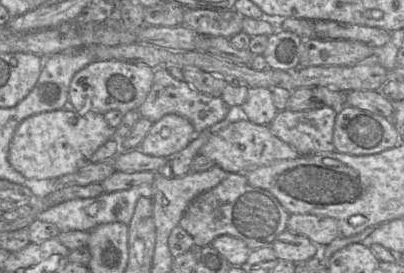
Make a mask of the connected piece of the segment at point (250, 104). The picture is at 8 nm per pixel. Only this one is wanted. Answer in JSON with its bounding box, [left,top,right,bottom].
[235,88,277,126]

